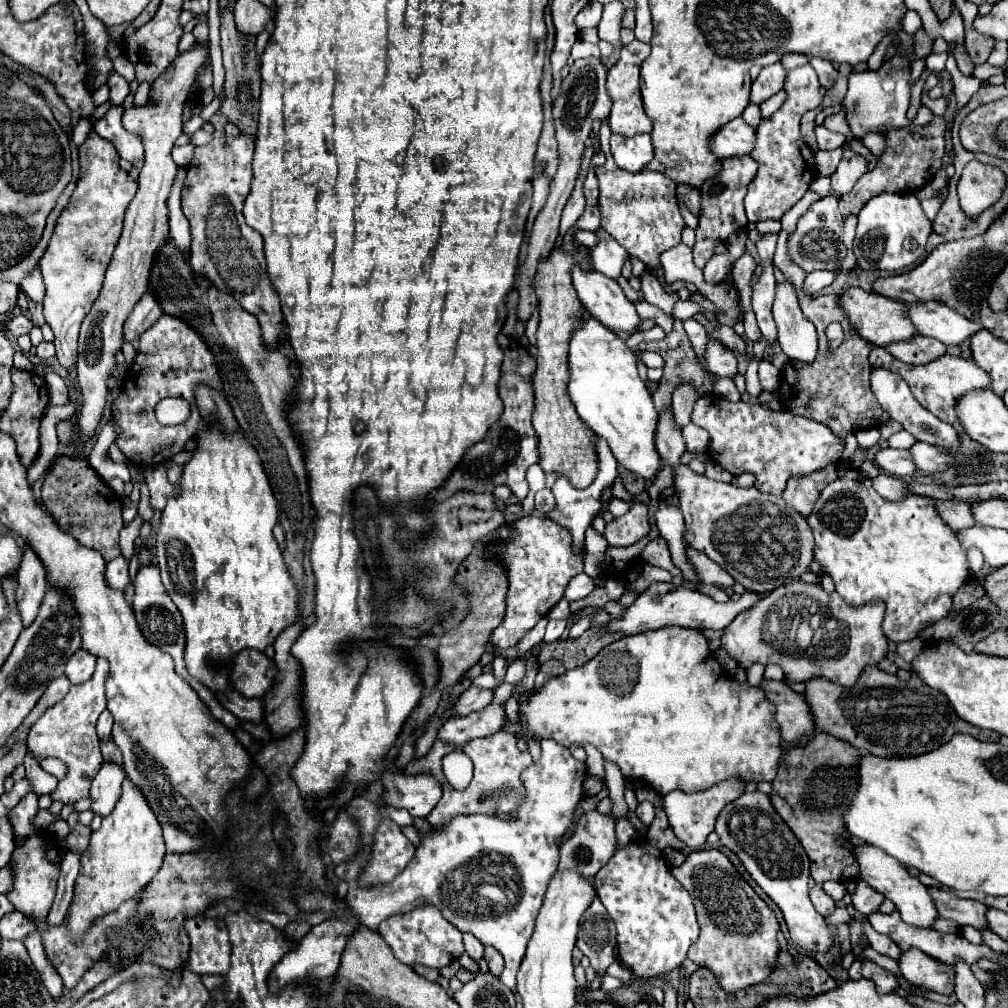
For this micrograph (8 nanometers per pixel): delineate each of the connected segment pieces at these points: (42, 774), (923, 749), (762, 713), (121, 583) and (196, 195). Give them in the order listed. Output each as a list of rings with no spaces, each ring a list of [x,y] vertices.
[[[27,752],[27,756],[25,756],[25,768],[27,768],[27,776],[25,776],[25,778],[33,780],[31,788],[33,788],[33,792],[35,792],[37,796],[41,796],[41,794],[51,794],[51,792],[55,790],[55,786],[57,786],[59,780],[57,780],[55,776],[51,776],[49,772],[45,772],[45,770],[35,762],[35,758],[33,758],[31,752]]]
[[[869,666],[861,672],[857,684],[849,688],[825,678],[813,678],[805,682],[805,686],[805,698],[811,706],[819,732],[829,732],[861,752],[879,758],[921,756],[947,744],[953,734],[971,734],[973,738],[987,742],[999,742],[1001,738],[997,732],[981,730],[961,720],[949,700],[941,692],[929,688],[917,674],[911,674],[909,680],[899,680],[877,666]]]
[[[677,626],[625,636],[621,640],[609,644],[607,648],[603,648],[593,660],[589,660],[589,664],[569,670],[563,676],[557,676],[557,678],[545,682],[545,688],[541,688],[541,692],[533,692],[531,698],[527,698],[527,696],[521,698],[521,732],[527,740],[553,738],[561,746],[567,746],[567,748],[571,744],[587,744],[589,742],[603,754],[603,758],[613,760],[621,768],[623,776],[641,778],[649,786],[653,786],[653,790],[657,790],[661,794],[677,790],[677,788],[681,788],[683,792],[697,792],[697,790],[705,790],[705,786],[713,786],[713,784],[733,778],[733,776],[745,778],[747,782],[761,782],[761,780],[773,782],[773,778],[777,776],[779,758],[781,758],[781,736],[779,736],[779,724],[775,722],[775,706],[767,700],[765,692],[747,682],[735,682],[715,660],[715,656],[711,654],[711,650],[707,646],[707,638],[703,634],[699,634],[697,630],[677,628]]]
[[[119,554],[117,558],[113,558],[109,564],[107,564],[107,572],[105,572],[105,578],[109,582],[109,586],[113,590],[125,590],[129,586],[129,560]]]
[[[217,112],[213,114],[213,118],[209,120],[213,130],[213,140],[205,146],[197,146],[195,148],[195,156],[189,164],[187,170],[187,178],[183,182],[183,214],[189,220],[191,226],[191,268],[199,274],[209,276],[221,290],[233,294],[237,298],[237,302],[253,312],[257,316],[257,320],[261,322],[261,330],[265,336],[265,342],[269,344],[269,348],[275,348],[279,332],[281,332],[281,306],[279,306],[279,296],[277,292],[273,292],[271,280],[267,276],[267,268],[265,268],[265,254],[263,254],[263,238],[257,230],[253,230],[243,216],[243,202],[245,196],[249,194],[249,184],[251,184],[251,158],[253,158],[253,144],[255,138],[241,132],[239,128],[235,128],[233,124],[229,124],[229,120]]]

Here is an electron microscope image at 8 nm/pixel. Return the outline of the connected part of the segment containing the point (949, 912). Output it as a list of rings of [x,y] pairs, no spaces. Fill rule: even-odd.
[[[929,888],[929,894],[933,896],[933,902],[939,910],[939,916],[955,920],[959,926],[973,926],[977,930],[987,930],[987,906],[975,900],[963,900],[957,898],[953,892],[947,892],[943,888]]]

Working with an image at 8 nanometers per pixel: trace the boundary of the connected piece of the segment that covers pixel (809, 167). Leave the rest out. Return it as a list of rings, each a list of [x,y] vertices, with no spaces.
[[[809,64],[789,70],[785,78],[785,104],[757,126],[757,144],[751,158],[757,160],[759,172],[745,196],[745,212],[749,222],[781,220],[781,216],[803,198],[803,194],[809,190],[809,184],[817,178],[813,152],[801,136],[801,116],[807,110],[821,106],[823,96],[819,94],[819,88],[821,84],[817,74]]]

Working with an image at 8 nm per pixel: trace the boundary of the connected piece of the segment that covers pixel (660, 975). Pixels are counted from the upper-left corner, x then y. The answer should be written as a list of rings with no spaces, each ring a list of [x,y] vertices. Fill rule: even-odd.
[[[635,838],[623,848],[619,848],[613,858],[595,874],[595,888],[597,896],[607,908],[609,916],[615,922],[617,928],[617,952],[621,964],[625,964],[631,970],[631,976],[635,980],[665,980],[669,974],[681,966],[681,962],[687,958],[689,946],[699,936],[699,924],[695,918],[695,908],[689,892],[675,880],[671,874],[669,864],[665,862],[663,854],[655,850],[645,838]]]

